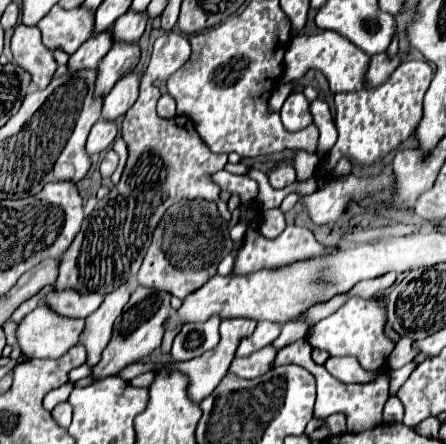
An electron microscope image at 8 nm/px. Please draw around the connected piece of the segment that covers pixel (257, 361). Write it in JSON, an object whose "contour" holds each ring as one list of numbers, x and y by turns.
{"contour":[[267,345,267,347,255,351,253,355,245,357,245,359,233,359,233,363,229,367,229,373,237,375,241,379,261,377,261,375,265,375,271,369,275,353,277,353,277,349,273,349,271,345]]}

